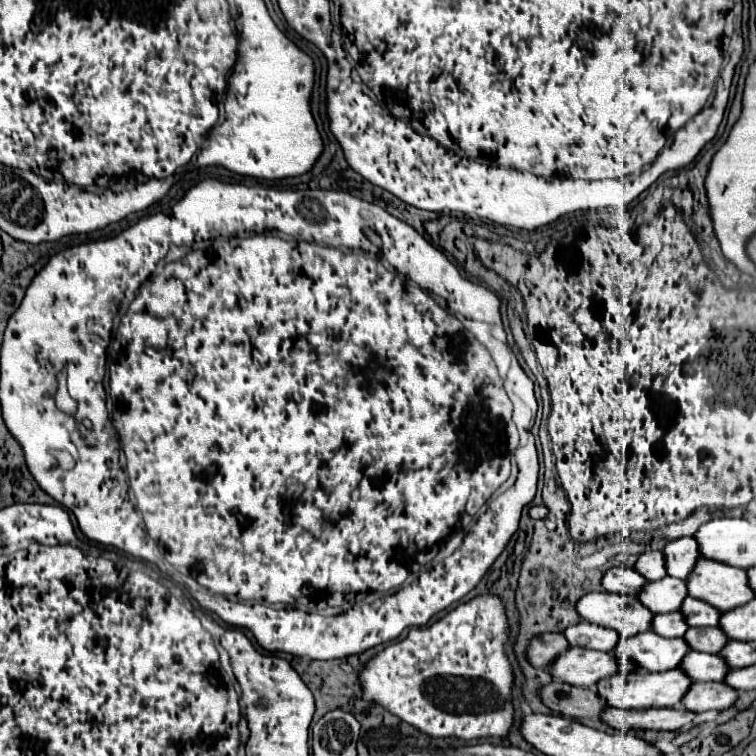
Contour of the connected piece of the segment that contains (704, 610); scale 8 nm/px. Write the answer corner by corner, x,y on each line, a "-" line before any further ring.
687,596
683,600
679,612
683,614
687,626
695,626
695,628
717,626
719,624
719,616
721,616
719,610
715,610
713,606
707,606
705,602
699,602
697,598
691,598
691,596

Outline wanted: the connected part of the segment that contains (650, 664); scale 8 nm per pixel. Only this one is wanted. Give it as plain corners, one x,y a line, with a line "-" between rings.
641,632
631,638
619,640
613,654
617,660
631,660
637,668
647,672
665,672
679,666
683,656
689,652
689,646
683,638
663,638
657,634

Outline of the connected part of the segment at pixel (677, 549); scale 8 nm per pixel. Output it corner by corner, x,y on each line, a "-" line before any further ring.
683,536
683,538
675,538
675,540
667,542
663,548
663,556
665,556
667,574
673,578
685,580
699,558
695,538

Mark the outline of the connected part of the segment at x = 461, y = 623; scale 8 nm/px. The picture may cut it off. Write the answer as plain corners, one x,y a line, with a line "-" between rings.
493,594
479,596
469,604
457,606
443,620
437,620
433,626
411,628
405,640
389,644
383,652
379,652
361,672
363,694
383,704
383,708
387,708
391,714
403,718
413,726
419,726
419,730
433,738
503,738
507,736
507,730
513,724
513,674
509,668
509,660
505,658
505,642
507,618
503,612
503,602

